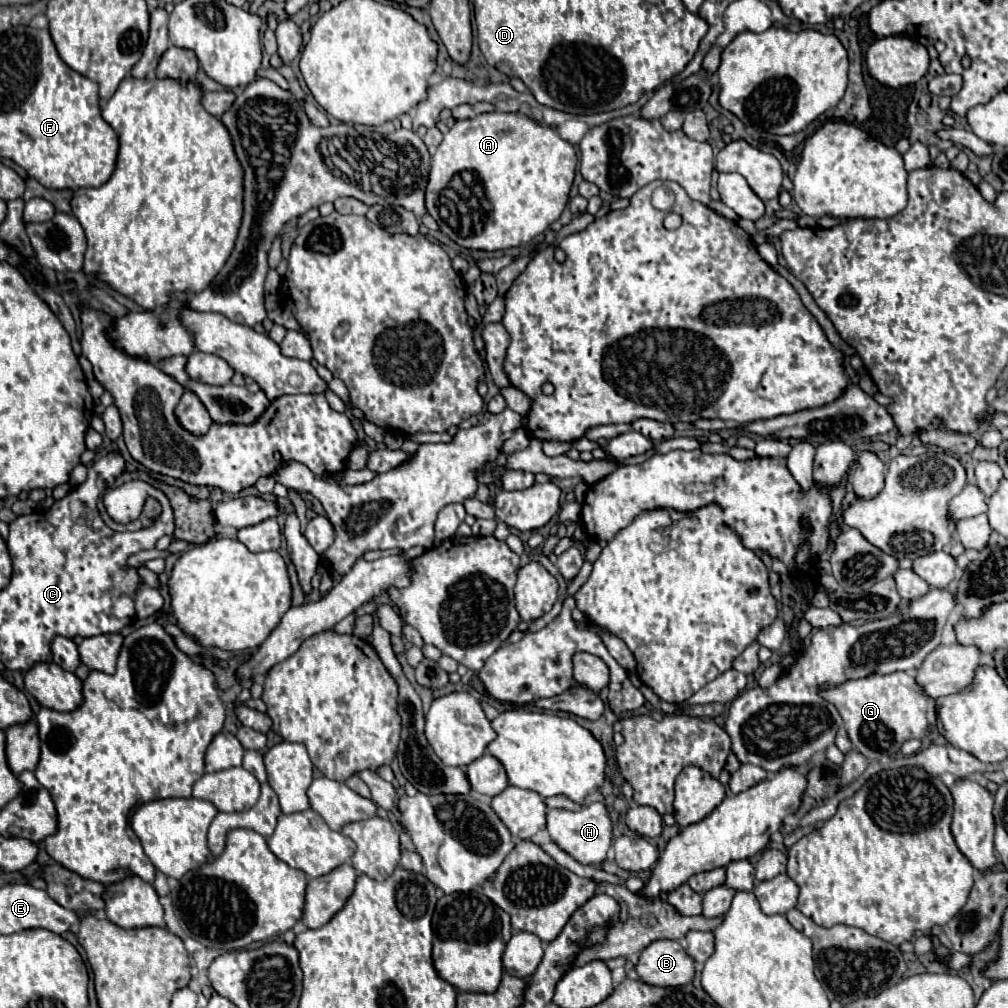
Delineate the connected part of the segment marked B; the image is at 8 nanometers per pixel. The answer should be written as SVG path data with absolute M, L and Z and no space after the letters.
M654 941L650 943L636 963L636 971L642 981L658 987L680 987L694 979L694 959L678 941Z

